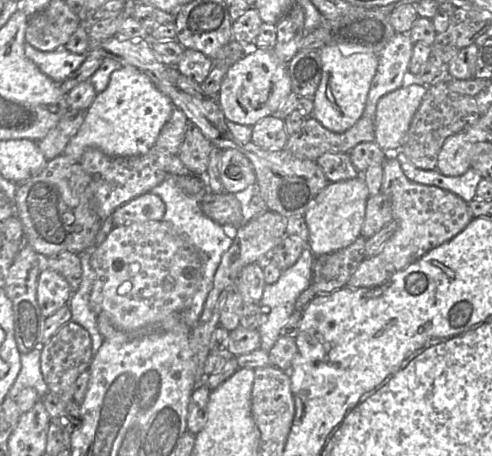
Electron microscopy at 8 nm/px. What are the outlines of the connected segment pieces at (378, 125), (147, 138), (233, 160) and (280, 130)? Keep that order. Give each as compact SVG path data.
M411 83L378 101L374 122L375 143L383 151L391 154L401 150L426 90L425 85Z
M123 66L112 72L107 88L97 93L86 111L82 126L61 155L79 159L89 147L112 157L144 155L157 141L173 108L171 100L156 88L147 75L133 66Z
M222 150L220 158L220 177L226 192L242 196L256 187L253 165L238 150Z
M274 116L261 119L252 127L251 142L267 151L285 149L288 138L284 120Z

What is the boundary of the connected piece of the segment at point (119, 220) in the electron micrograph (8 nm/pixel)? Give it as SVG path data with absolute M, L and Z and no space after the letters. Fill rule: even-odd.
M149 192L117 207L111 217L114 225L158 221L163 219L165 209L163 200Z

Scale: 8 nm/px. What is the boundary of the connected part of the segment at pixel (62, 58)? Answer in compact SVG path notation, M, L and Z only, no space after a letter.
M27 42L24 44L24 51L25 55L36 64L43 74L58 84L76 71L87 57L87 53L69 52L65 46L50 52L39 51Z

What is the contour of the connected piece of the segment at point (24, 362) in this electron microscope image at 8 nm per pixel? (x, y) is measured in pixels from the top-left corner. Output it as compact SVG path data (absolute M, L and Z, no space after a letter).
M41 344L32 351L21 354L21 369L20 372L11 386L7 397L15 400L16 396L27 387L34 388L39 396L43 397L49 390L41 372Z

